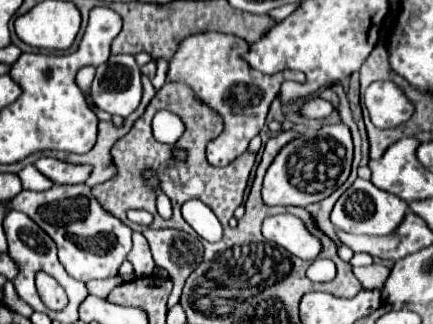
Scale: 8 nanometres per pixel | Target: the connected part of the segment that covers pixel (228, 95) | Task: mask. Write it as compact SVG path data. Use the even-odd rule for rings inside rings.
M224 33L190 35L178 45L174 57L168 63L168 79L184 81L206 107L210 107L222 117L230 145L234 141L234 147L238 147L238 151L246 151L250 139L258 135L264 127L268 107L276 99L280 85L284 81L306 81L304 75L298 71L262 75L252 67L246 67L246 63L240 61L240 55L246 51L246 45L248 43L244 39Z

